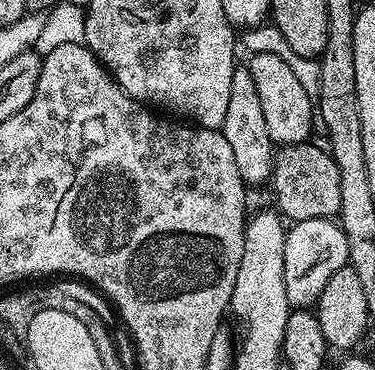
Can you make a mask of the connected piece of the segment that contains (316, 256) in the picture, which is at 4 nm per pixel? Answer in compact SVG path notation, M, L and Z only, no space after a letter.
M325 217L324 219L304 219L293 222L287 228L286 242L284 243L284 291L288 295L288 303L294 309L310 309L317 306L320 299L320 291L324 291L324 286L328 279L336 271L340 271L349 262L348 239L344 239L344 231L337 220Z

